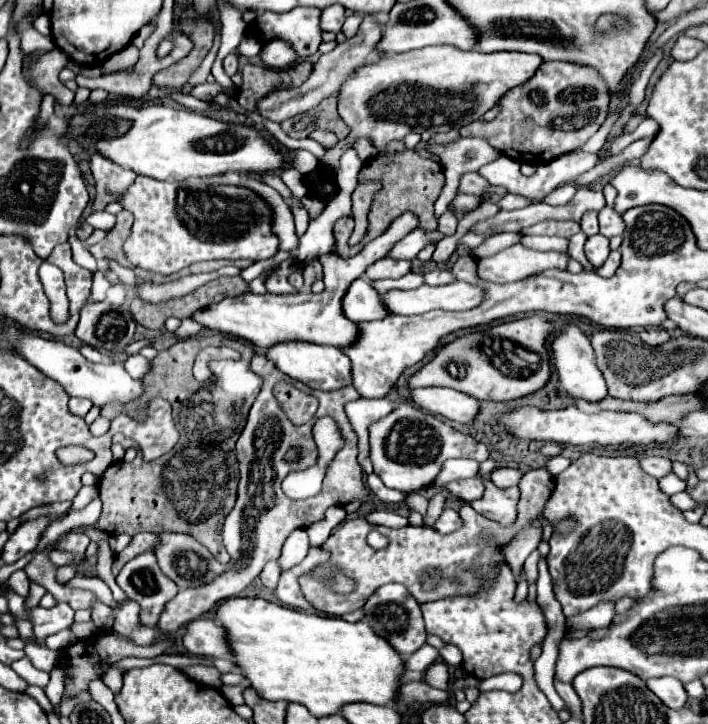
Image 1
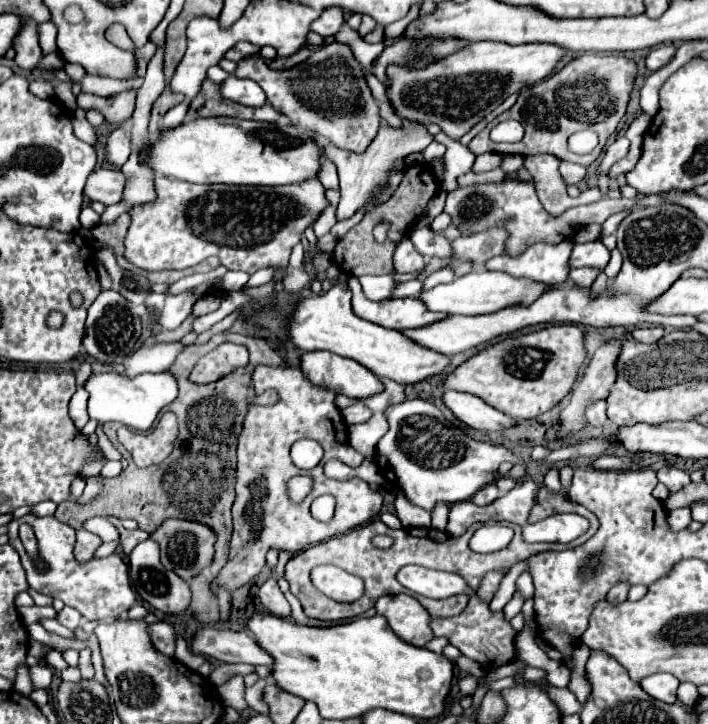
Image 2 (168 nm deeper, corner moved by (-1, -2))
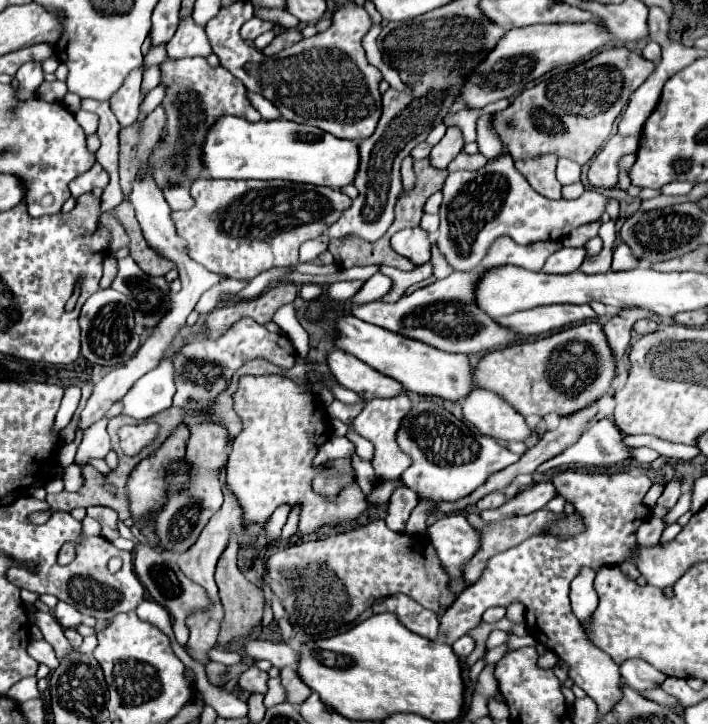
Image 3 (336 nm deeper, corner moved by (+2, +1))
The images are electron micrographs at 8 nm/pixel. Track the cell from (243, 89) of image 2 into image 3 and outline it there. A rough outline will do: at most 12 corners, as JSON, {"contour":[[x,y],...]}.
{"contour":[[247,91],[251,105],[263,119],[277,119],[279,109],[263,95]]}

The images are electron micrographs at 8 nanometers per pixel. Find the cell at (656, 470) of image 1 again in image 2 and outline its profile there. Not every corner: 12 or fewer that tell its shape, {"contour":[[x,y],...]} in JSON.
{"contour":[[672,466],[658,472],[658,480],[678,492],[690,484],[690,474]]}

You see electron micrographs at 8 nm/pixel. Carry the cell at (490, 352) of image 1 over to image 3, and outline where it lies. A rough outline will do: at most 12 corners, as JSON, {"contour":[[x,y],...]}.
{"contour":[[595,321],[495,349],[473,381],[527,415],[611,391]]}

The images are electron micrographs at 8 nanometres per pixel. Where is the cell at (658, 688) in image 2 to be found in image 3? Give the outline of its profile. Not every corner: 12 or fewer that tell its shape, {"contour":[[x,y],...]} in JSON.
{"contour":[[647,661],[621,665],[625,683],[637,693],[659,689],[667,675]]}

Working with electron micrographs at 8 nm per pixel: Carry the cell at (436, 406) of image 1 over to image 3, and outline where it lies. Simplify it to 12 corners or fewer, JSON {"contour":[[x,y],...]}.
{"contour":[[473,389],[461,401],[483,435],[525,441],[523,415],[493,391]]}

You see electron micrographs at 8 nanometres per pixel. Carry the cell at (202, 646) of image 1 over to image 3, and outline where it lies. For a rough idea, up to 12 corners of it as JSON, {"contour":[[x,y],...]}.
{"contour":[[247,639],[243,655],[277,669],[295,667],[297,651],[283,641]]}

